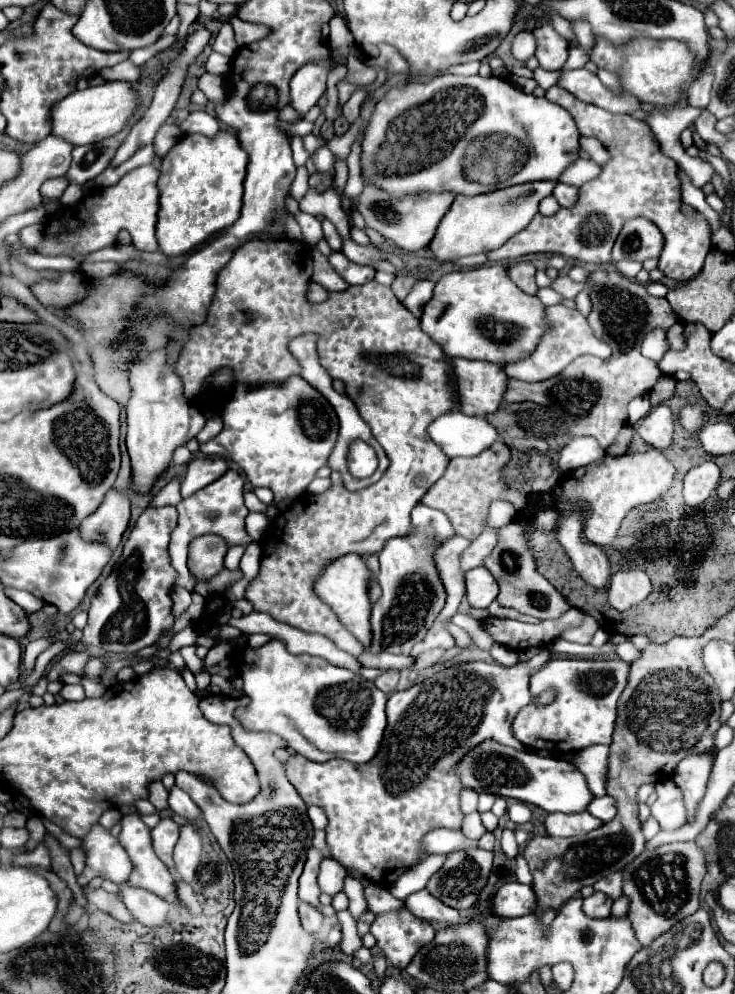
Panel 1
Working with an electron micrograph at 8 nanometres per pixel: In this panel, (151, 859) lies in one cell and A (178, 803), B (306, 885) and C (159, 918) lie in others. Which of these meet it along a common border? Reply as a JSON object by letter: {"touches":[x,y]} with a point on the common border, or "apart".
{"A":"apart","B":"apart","C":{"touches":[151,892]}}

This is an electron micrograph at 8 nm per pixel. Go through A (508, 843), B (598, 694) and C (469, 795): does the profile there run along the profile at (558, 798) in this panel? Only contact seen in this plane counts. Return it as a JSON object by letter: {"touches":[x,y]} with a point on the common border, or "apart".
{"A":"apart","B":{"touches":[544,752]},"C":{"touches":[470,787]}}

